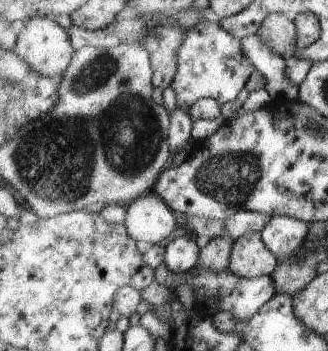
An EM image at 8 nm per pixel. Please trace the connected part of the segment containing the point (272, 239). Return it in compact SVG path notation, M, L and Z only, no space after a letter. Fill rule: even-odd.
M272 216L261 232L265 245L278 257L293 257L305 243L310 224L289 216Z

